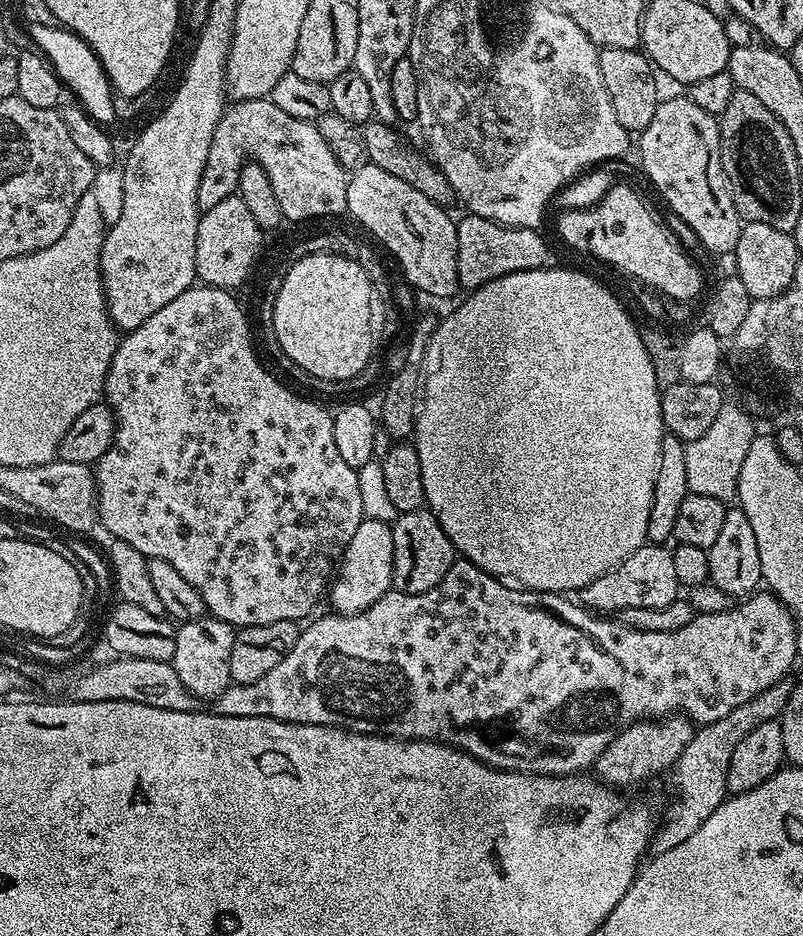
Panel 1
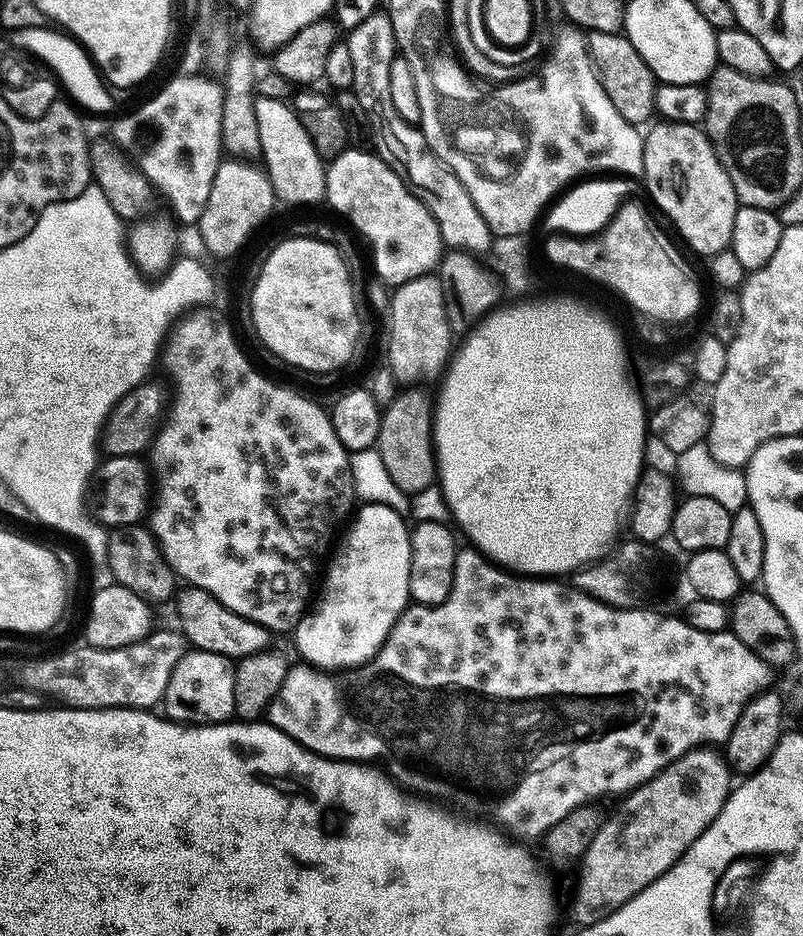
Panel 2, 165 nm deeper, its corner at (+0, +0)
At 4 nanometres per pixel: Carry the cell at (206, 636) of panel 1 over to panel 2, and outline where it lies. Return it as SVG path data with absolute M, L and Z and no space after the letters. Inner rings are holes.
M201 648L185 651L178 666L174 666L174 674L170 674L170 682L166 686L166 694L162 701L163 715L178 724L229 723L236 716L235 677L233 661L227 656L207 652Z

